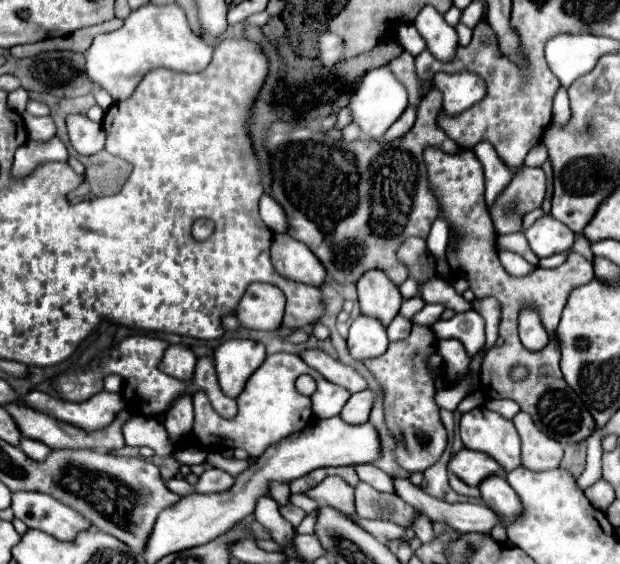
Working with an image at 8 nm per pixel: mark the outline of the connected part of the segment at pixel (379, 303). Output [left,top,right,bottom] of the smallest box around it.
[358,270,402,326]

